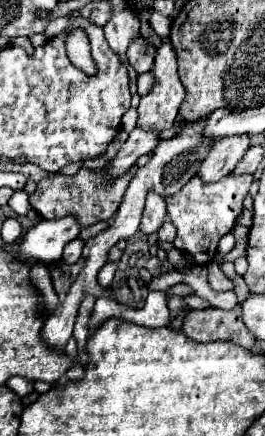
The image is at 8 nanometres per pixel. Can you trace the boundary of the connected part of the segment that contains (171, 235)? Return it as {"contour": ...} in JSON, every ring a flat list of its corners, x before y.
{"contour":[[166,218,164,224,162,224,162,230,158,230,158,242,160,244,170,244,174,238,176,238,174,224,170,222,170,218]]}

